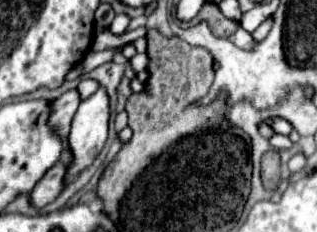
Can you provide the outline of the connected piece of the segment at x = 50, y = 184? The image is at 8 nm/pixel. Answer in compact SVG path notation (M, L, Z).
M57 163L45 173L41 183L37 183L37 187L31 193L31 203L37 209L43 209L51 201L55 201L59 197L59 193L65 189L65 171L67 171L67 165Z

